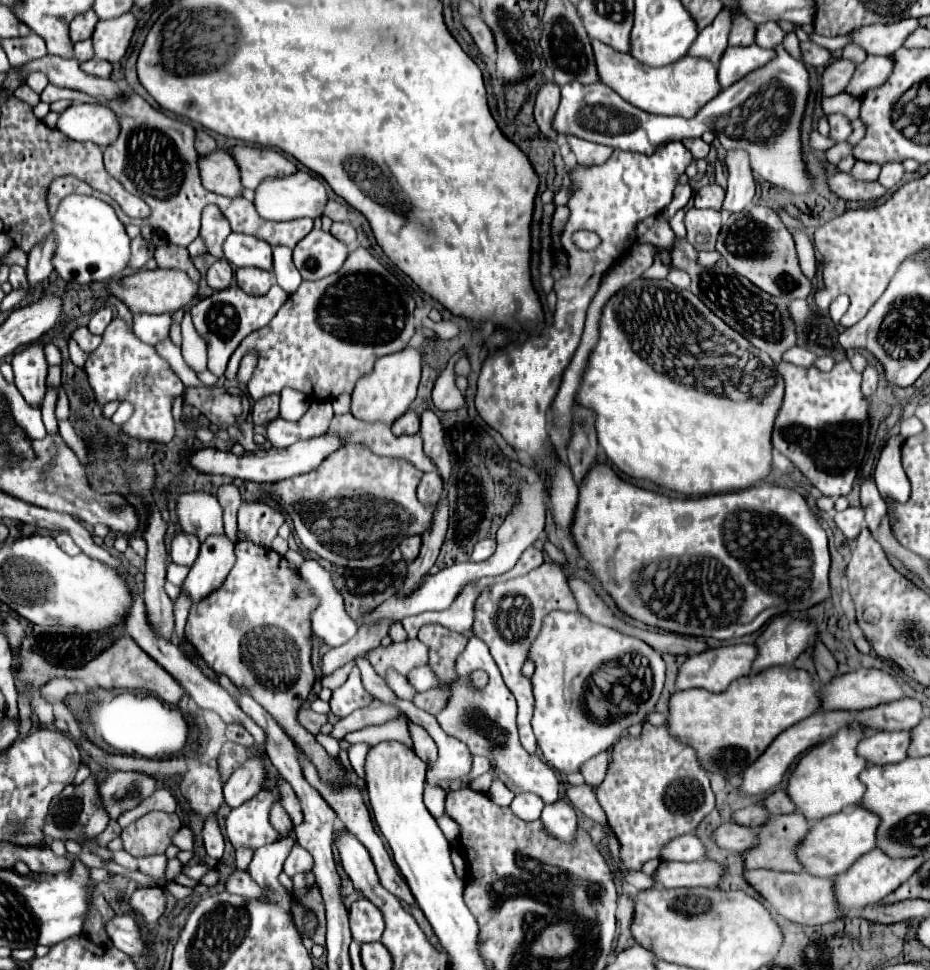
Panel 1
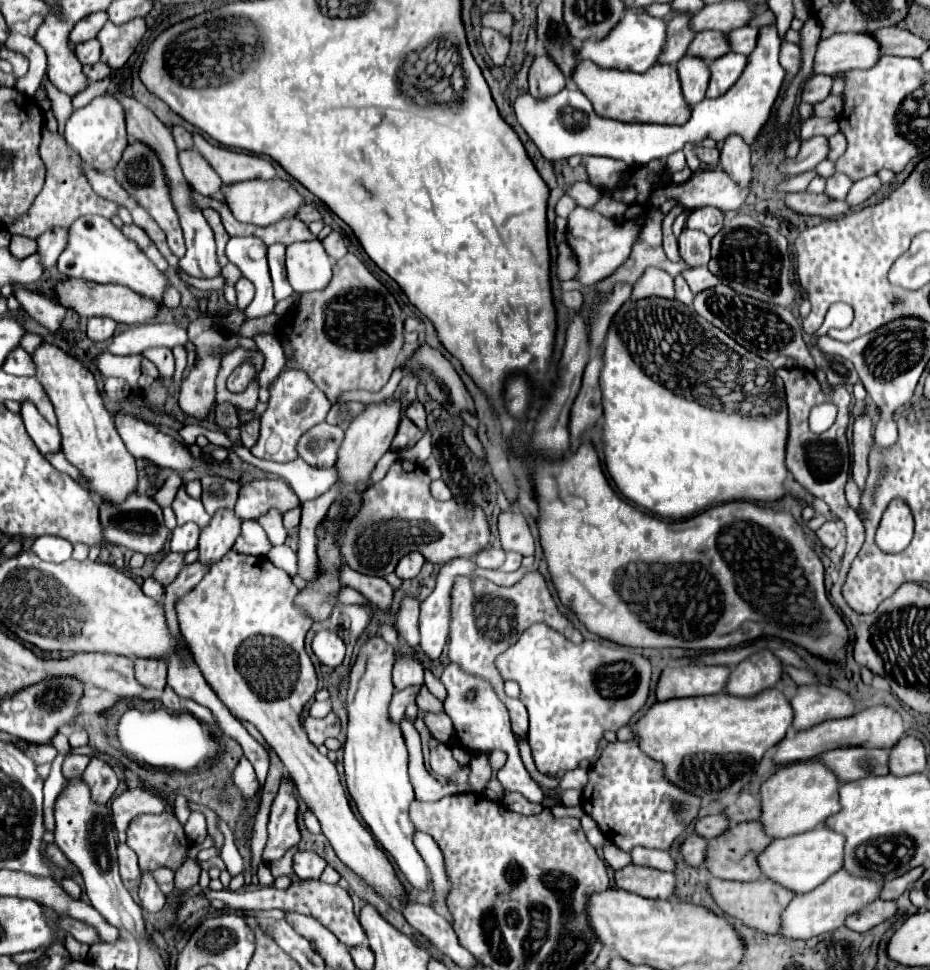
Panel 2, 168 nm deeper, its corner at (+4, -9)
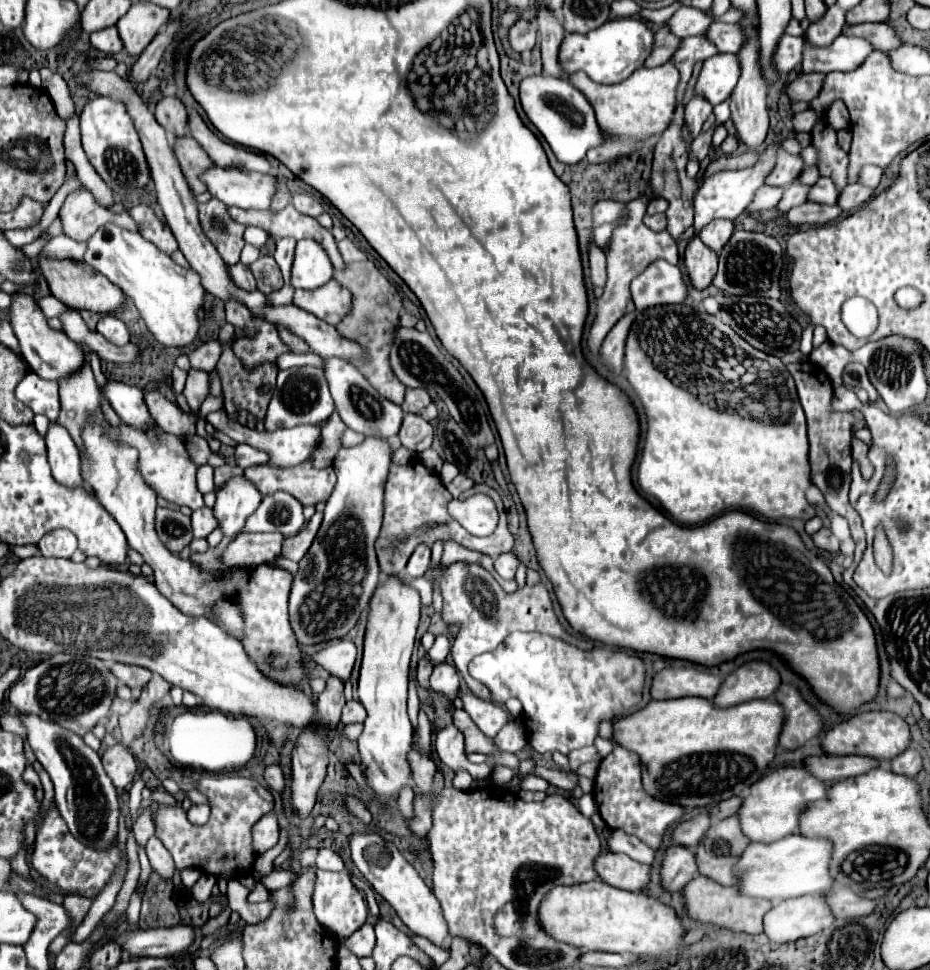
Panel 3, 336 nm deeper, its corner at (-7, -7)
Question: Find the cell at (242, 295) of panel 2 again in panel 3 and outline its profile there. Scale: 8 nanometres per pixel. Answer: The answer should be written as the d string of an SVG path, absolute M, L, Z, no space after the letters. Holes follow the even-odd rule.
M238 262L238 264L234 264L234 266L228 266L228 274L230 274L232 282L234 282L238 288L248 290L248 292L256 288L256 280L254 280L250 268L244 266L242 262Z

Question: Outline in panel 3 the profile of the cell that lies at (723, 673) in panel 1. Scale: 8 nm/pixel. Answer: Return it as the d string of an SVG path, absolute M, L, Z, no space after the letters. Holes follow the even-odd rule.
M668 666L660 670L652 678L650 696L654 700L668 700L668 698L686 698L686 696L700 696L712 700L718 692L722 680L704 668L694 666Z

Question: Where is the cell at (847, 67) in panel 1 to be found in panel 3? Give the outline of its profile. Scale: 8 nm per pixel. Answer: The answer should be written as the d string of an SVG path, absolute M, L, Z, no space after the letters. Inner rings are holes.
M814 72L814 74L800 74L796 80L792 80L786 86L786 96L790 100L810 102L812 98L818 96L818 92L822 88L822 82L824 82L824 76L818 74L818 72Z

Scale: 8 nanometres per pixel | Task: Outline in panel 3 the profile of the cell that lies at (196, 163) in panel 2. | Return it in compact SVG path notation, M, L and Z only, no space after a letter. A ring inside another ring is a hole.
M178 136L174 138L174 154L180 162L180 168L182 168L182 174L190 186L190 190L194 194L202 194L206 192L206 186L202 186L198 174L206 168L212 166L212 162L208 160L208 156L204 154L204 150L198 146L198 142L194 142L194 138L190 136Z

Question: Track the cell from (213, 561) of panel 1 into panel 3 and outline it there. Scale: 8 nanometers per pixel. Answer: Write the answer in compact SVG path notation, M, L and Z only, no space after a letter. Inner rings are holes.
M232 476L216 490L214 516L220 522L224 536L234 536L242 530L246 518L260 506L262 494L244 476Z

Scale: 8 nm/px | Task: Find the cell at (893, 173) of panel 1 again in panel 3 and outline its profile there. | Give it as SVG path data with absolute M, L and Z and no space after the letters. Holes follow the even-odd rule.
M848 184L848 186L840 192L836 204L838 204L844 212L848 212L848 210L854 210L854 208L862 206L862 204L870 198L870 194L872 194L872 188L864 188L864 186L858 186L858 184Z

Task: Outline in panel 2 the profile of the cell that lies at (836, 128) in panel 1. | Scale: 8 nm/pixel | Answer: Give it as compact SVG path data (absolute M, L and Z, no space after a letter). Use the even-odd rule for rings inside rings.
M815 136L809 140L803 140L801 150L797 154L797 158L793 160L785 160L779 168L781 172L787 176L795 176L807 170L813 170L821 160L825 160L829 154L829 142L825 136Z

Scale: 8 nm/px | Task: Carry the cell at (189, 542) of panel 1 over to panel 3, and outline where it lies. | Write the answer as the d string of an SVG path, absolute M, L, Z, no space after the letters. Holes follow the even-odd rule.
M202 506L192 512L192 532L194 538L206 538L214 528L218 526L218 520L212 514L212 508Z

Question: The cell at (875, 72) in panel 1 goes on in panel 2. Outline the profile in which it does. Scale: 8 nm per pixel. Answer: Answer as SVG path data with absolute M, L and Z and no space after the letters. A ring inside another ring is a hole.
M843 94L839 96L829 96L827 100L815 104L815 116L831 116L837 118L843 110Z

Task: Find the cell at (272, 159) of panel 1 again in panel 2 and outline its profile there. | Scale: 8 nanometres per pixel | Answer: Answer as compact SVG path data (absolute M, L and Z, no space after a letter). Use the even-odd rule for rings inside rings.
M193 134L193 138L195 138L195 148L201 152L205 160L213 164L213 170L221 176L225 186L233 186L237 182L255 180L255 178L261 180L275 178L275 166L267 158L219 148L207 142L201 134Z

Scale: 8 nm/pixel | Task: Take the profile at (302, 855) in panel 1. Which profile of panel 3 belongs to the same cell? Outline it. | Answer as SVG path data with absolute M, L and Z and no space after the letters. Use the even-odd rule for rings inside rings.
M322 848L322 850L318 852L316 866L318 866L320 870L344 870L342 858L340 858L334 850L330 850L330 848Z

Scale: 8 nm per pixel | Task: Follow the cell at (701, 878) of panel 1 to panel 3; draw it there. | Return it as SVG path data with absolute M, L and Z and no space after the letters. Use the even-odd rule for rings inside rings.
M602 852L594 860L594 870L598 872L598 878L610 886L628 892L642 892L648 884L650 866L634 862L632 858L626 858L626 854Z

